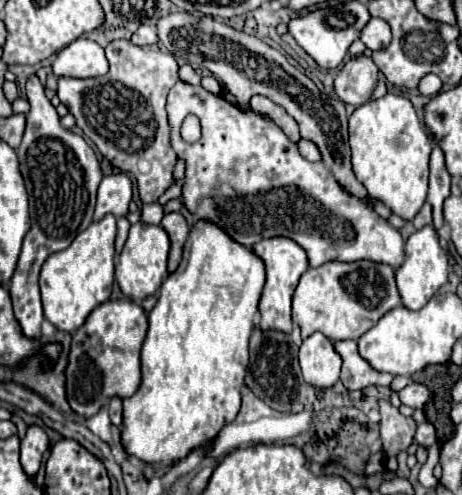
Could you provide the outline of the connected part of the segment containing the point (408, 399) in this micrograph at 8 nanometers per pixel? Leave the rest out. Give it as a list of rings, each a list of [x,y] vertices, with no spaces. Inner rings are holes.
[[[412,382],[408,384],[406,388],[402,388],[398,392],[402,404],[410,406],[410,408],[424,408],[424,404],[428,402],[430,398],[430,390],[424,386],[424,384],[418,384],[418,382]]]

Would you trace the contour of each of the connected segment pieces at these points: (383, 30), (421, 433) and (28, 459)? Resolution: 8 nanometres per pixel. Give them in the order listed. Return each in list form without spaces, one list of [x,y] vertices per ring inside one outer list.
[[[370,18],[370,22],[364,26],[360,40],[366,44],[366,48],[370,50],[378,50],[378,48],[386,48],[386,44],[390,44],[390,26],[382,20],[382,18]]]
[[[424,422],[424,424],[420,424],[418,428],[416,428],[416,436],[418,436],[418,444],[420,446],[424,446],[424,448],[430,448],[434,442],[436,442],[436,428],[434,428],[434,424],[432,422]]]
[[[28,426],[20,446],[20,462],[26,474],[34,476],[38,472],[42,454],[48,450],[48,446],[50,446],[50,438],[46,436],[46,432],[40,426]]]

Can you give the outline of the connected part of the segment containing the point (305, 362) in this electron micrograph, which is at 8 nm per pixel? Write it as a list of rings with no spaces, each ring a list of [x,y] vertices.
[[[314,332],[300,346],[300,368],[304,380],[314,388],[330,388],[340,378],[342,358],[334,352],[332,340]]]

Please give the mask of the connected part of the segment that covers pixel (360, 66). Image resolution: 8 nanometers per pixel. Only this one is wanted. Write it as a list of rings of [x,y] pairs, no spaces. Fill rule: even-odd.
[[[356,56],[350,58],[336,76],[334,90],[344,104],[360,106],[370,100],[376,84],[378,84],[378,66],[372,62],[372,58]]]

